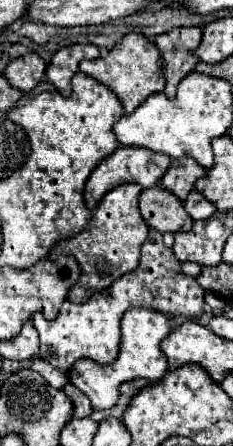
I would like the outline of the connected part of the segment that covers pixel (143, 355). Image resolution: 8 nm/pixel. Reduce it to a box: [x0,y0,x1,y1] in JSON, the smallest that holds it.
[68,308,174,410]

